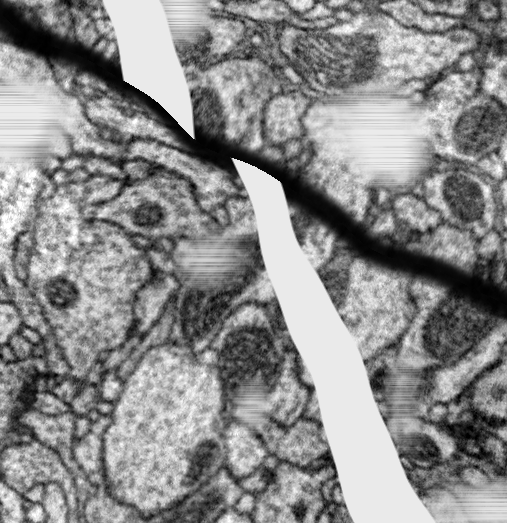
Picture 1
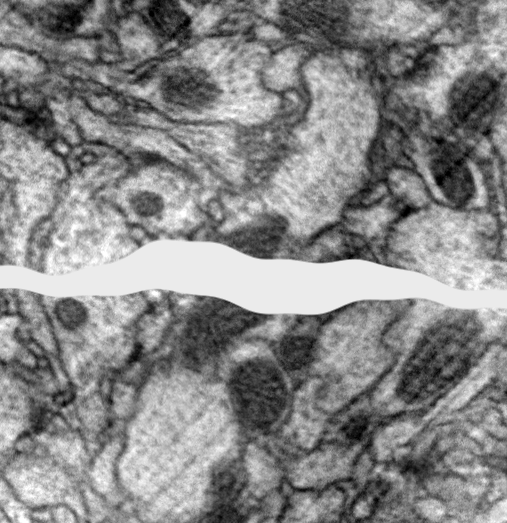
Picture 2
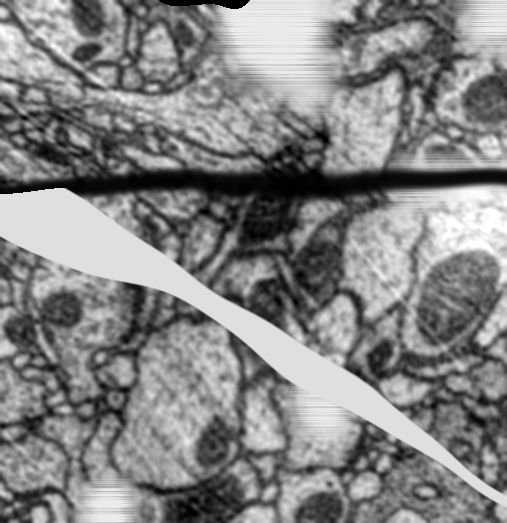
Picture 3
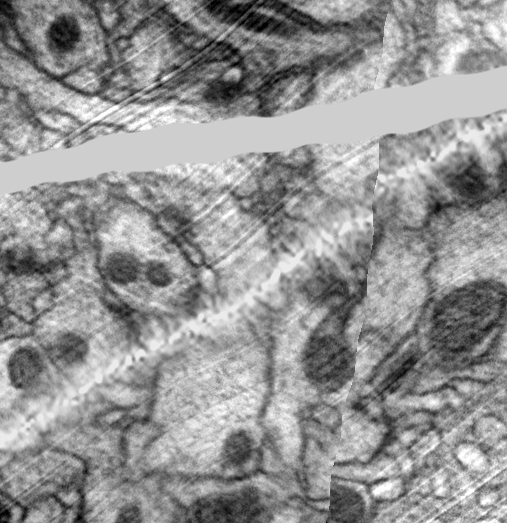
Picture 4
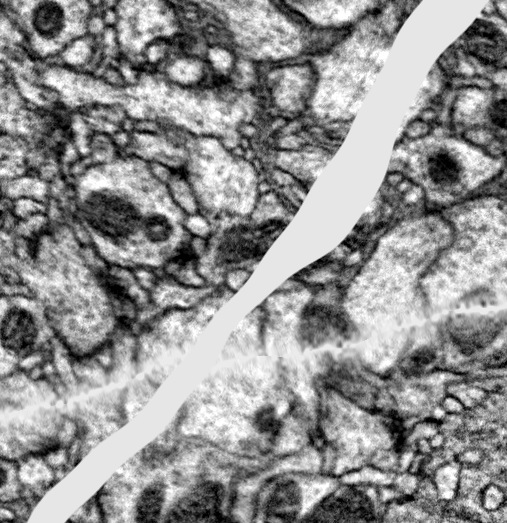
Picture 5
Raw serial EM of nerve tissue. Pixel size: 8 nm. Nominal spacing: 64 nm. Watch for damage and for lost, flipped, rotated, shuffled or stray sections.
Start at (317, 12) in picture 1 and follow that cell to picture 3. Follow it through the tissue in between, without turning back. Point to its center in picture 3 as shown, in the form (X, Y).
(370, 11)

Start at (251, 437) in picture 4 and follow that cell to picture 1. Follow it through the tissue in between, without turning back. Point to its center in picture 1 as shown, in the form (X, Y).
(166, 439)

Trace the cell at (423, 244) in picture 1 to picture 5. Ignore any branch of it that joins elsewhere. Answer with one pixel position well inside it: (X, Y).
(501, 249)

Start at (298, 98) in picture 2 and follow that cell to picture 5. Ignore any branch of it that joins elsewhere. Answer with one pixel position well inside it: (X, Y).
(292, 142)

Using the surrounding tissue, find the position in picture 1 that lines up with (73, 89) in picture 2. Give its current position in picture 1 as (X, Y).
(72, 96)

